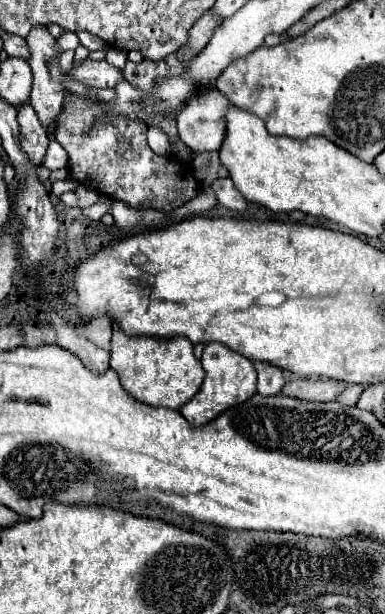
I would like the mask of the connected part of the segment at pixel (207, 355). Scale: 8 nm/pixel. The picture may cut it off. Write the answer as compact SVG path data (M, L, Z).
M208 343L204 347L200 361L206 371L206 379L204 379L200 391L194 395L194 399L190 399L180 409L180 413L192 425L206 425L206 423L214 421L226 409L244 403L246 399L250 399L256 393L256 369L254 369L254 363L250 359L246 359L244 355L240 355L232 349L226 349L220 343Z

